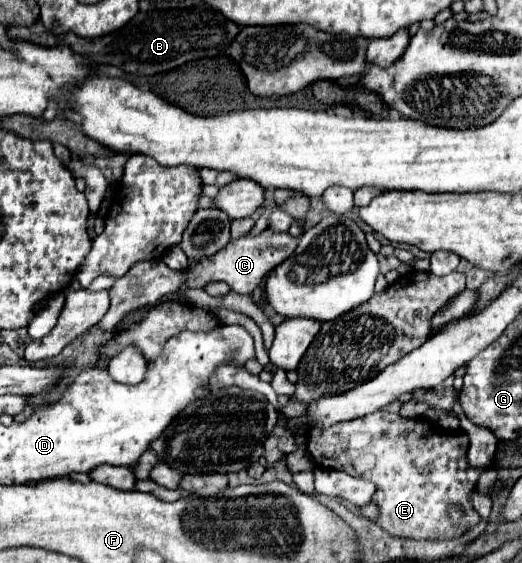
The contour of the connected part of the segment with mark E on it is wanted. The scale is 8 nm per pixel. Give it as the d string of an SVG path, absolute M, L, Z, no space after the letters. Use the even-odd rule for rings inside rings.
M386 410L340 422L322 430L322 434L310 432L308 436L308 454L314 464L372 480L376 484L376 524L390 536L412 540L458 538L480 522L470 496L476 492L478 478L486 468L472 468L466 452L468 436L462 430L444 430L424 416L404 418ZM450 504L464 510L460 526L452 526L452 518L448 518Z

